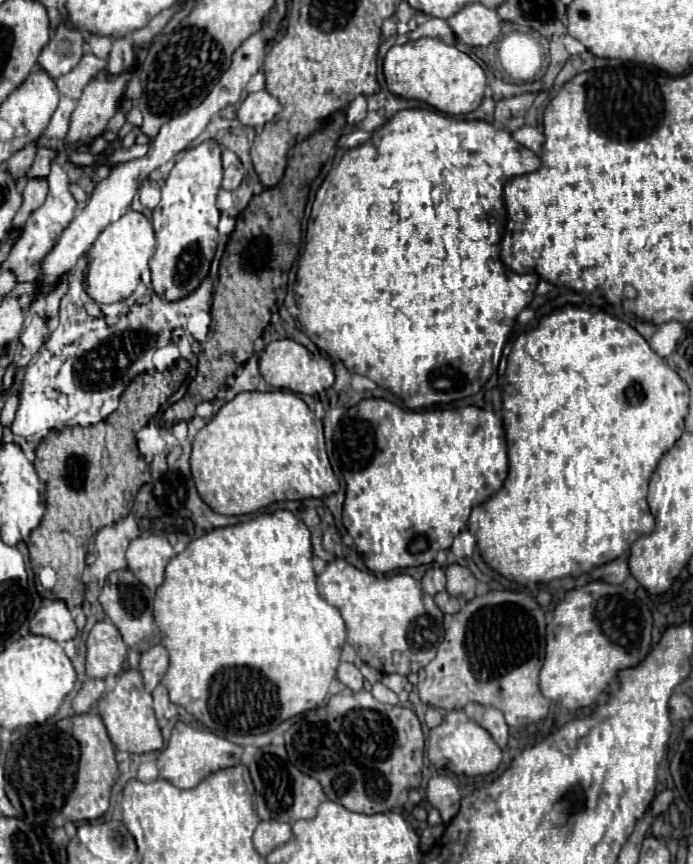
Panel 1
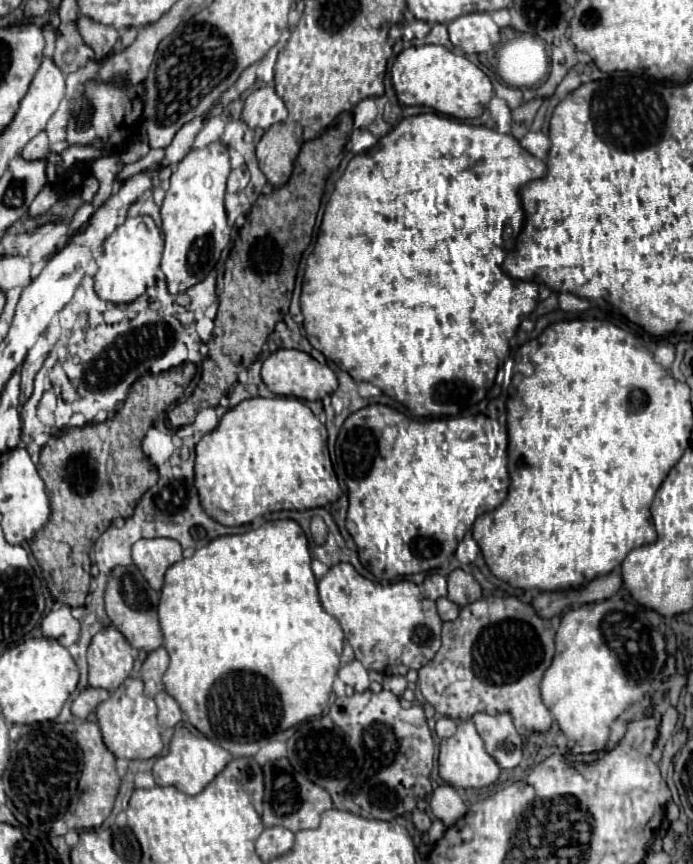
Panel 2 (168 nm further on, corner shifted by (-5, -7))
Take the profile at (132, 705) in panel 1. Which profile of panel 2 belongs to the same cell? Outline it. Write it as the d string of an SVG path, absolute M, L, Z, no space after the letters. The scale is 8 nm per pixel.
M127 678L105 702L97 706L97 722L103 734L105 746L117 758L147 760L147 758L159 756L163 750L163 742L157 726L157 706L153 698L145 696L143 682L139 678Z

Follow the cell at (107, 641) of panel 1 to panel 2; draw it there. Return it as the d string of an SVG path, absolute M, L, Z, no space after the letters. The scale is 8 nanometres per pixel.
M107 626L93 636L87 662L89 686L113 692L133 670L133 648L115 626Z

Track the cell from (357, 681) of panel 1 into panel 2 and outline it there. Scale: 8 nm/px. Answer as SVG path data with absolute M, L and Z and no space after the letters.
M353 660L345 666L339 668L339 678L353 686L355 692L365 692L369 688L369 676L367 676L367 670L363 668L363 664L359 660Z

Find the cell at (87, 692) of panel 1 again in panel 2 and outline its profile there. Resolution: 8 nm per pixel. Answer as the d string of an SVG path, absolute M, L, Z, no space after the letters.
M87 686L83 692L79 692L79 696L73 700L71 704L71 712L75 714L75 718L79 720L85 720L91 712L95 712L95 708L109 698L109 692L107 690L101 690L101 688L91 688Z

